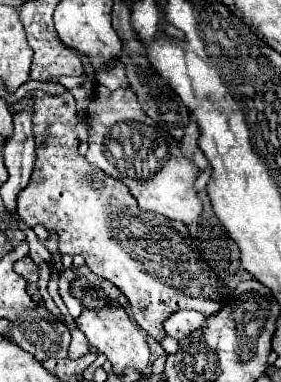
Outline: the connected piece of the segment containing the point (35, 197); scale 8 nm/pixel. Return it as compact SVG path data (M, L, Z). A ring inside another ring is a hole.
M33 89L31 97L35 97L33 137L37 145L37 159L29 185L17 197L17 215L21 217L21 221L25 221L25 225L31 229L35 225L43 225L47 231L53 231L59 237L61 255L81 255L85 259L85 265L95 275L111 281L117 289L121 289L121 293L131 303L137 325L147 331L157 343L161 343L165 337L163 321L167 321L171 313L179 309L193 309L203 313L205 317L217 313L227 299L229 287L215 275L207 261L201 259L197 247L189 237L187 227L181 221L167 221L167 217L159 217L157 213L143 213L123 181L107 177L107 173L95 169L95 165L79 155L79 143L75 135L75 99L69 91L51 95L41 89Z

